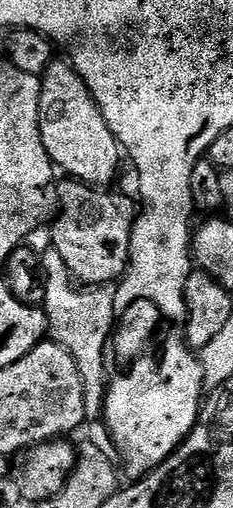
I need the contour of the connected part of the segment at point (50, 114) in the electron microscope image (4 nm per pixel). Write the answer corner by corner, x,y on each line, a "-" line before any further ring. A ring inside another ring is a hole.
54,60
40,77
42,91
38,97
38,123
44,148
51,162
63,175
87,186
106,188
118,174
120,147
108,128
102,110
84,80
66,60

